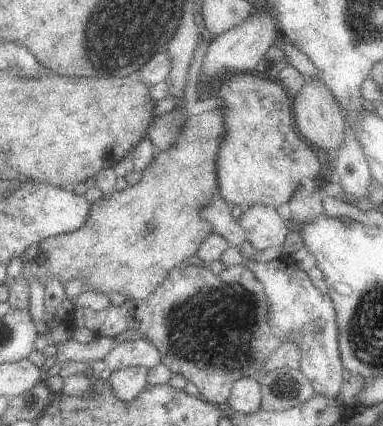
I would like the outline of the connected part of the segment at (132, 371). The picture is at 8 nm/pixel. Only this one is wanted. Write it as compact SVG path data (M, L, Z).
M133 366L113 371L109 380L117 398L123 402L131 402L147 388L148 375L147 368Z

